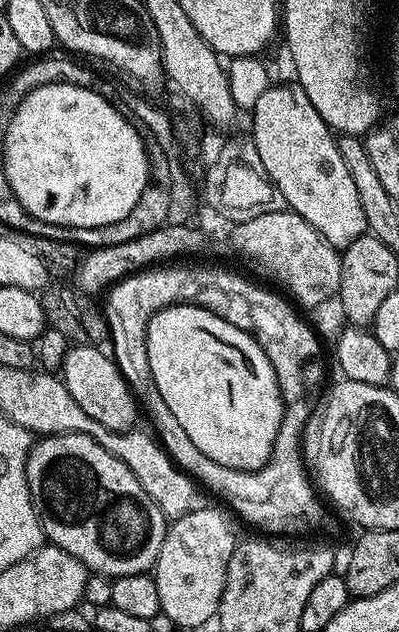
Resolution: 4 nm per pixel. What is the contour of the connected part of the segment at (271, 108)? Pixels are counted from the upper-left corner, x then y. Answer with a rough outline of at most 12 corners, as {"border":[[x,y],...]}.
{"border":[[297,85],[253,107],[262,171],[332,246],[367,234],[335,132]]}

